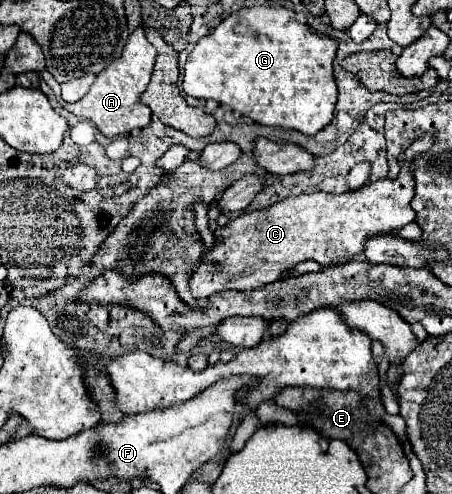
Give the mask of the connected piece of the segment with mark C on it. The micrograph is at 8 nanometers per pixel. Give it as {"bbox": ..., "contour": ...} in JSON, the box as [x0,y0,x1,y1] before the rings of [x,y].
{"bbox":[190,135,434,299],"contour":[[[424,135],[412,147],[408,147],[408,151],[404,151],[404,155],[400,157],[402,171],[400,171],[398,179],[394,179],[394,181],[380,179],[376,183],[366,183],[364,187],[350,191],[350,193],[342,193],[342,195],[318,191],[318,193],[310,193],[310,195],[288,197],[284,201],[274,203],[270,209],[248,211],[248,213],[240,215],[238,219],[232,219],[226,227],[216,227],[214,229],[214,237],[216,237],[214,247],[204,251],[200,265],[196,269],[192,269],[192,273],[190,273],[192,297],[204,299],[214,293],[228,291],[228,289],[234,289],[234,291],[260,289],[260,287],[276,281],[284,269],[294,267],[308,259],[314,259],[322,265],[348,263],[362,253],[368,237],[378,235],[378,233],[388,233],[388,231],[394,231],[394,229],[400,229],[400,227],[412,223],[416,219],[416,213],[410,207],[410,201],[414,197],[414,177],[410,173],[410,163],[412,163],[414,155],[426,153],[432,143],[434,143],[432,135]]]}

